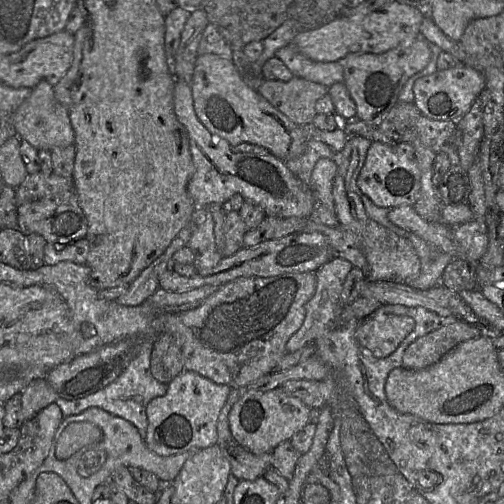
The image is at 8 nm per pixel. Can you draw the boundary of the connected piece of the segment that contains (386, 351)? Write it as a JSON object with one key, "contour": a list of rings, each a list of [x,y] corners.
{"contour":[[[373,312],[360,321],[355,336],[373,356],[384,358],[396,350],[414,326],[415,321],[410,316]]]}

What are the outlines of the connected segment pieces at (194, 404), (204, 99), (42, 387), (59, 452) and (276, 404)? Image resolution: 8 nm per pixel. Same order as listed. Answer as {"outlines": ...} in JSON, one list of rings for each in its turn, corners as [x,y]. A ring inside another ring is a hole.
{"outlines":[[[[184,370],[169,384],[164,396],[152,399],[146,408],[148,419],[144,441],[161,456],[199,450],[217,443],[217,421],[231,387],[218,384],[196,372]]],[[[212,53],[198,55],[190,86],[198,119],[209,132],[226,139],[232,146],[242,142],[260,145],[283,161],[304,152],[307,139],[302,127],[272,106],[258,91],[247,86],[232,59]]],[[[40,378],[28,384],[22,394],[21,409],[23,422],[30,420],[44,408],[59,398],[56,391],[48,384],[46,378]]],[[[87,421],[69,424],[56,445],[56,458],[65,460],[84,446],[96,443],[102,438],[101,429]]],[[[246,388],[230,411],[230,430],[235,440],[249,451],[256,454],[271,452],[314,420],[315,411],[299,398],[288,395],[282,388],[270,391]]]]}

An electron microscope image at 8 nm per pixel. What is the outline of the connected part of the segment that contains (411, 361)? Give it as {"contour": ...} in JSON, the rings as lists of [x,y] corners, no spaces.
{"contour":[[[456,320],[413,341],[403,354],[402,367],[414,370],[427,368],[459,343],[478,338],[483,333],[486,332],[478,325]]]}

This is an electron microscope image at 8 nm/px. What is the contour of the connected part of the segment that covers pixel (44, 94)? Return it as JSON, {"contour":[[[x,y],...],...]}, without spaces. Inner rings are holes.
{"contour":[[[40,81],[28,98],[10,115],[17,136],[25,140],[37,150],[51,151],[56,147],[67,147],[74,144],[74,131],[69,117],[68,107],[57,101],[53,86],[46,81]]]}

